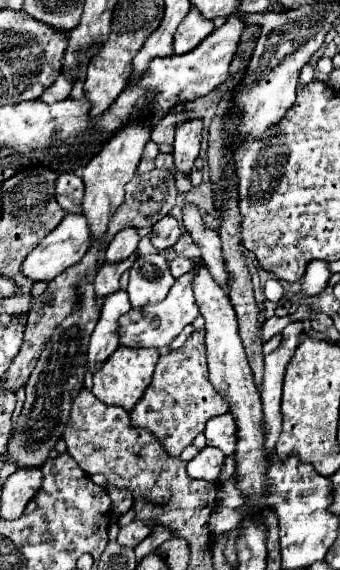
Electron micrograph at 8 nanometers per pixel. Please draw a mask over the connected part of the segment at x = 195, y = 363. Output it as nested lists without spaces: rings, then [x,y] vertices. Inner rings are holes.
[[[192,332],[182,348],[160,356],[146,396],[142,396],[142,400],[130,412],[130,426],[148,430],[164,446],[168,456],[180,456],[180,452],[190,446],[200,432],[204,432],[204,426],[212,416],[226,412],[226,400],[218,396],[208,380],[204,332]]]

